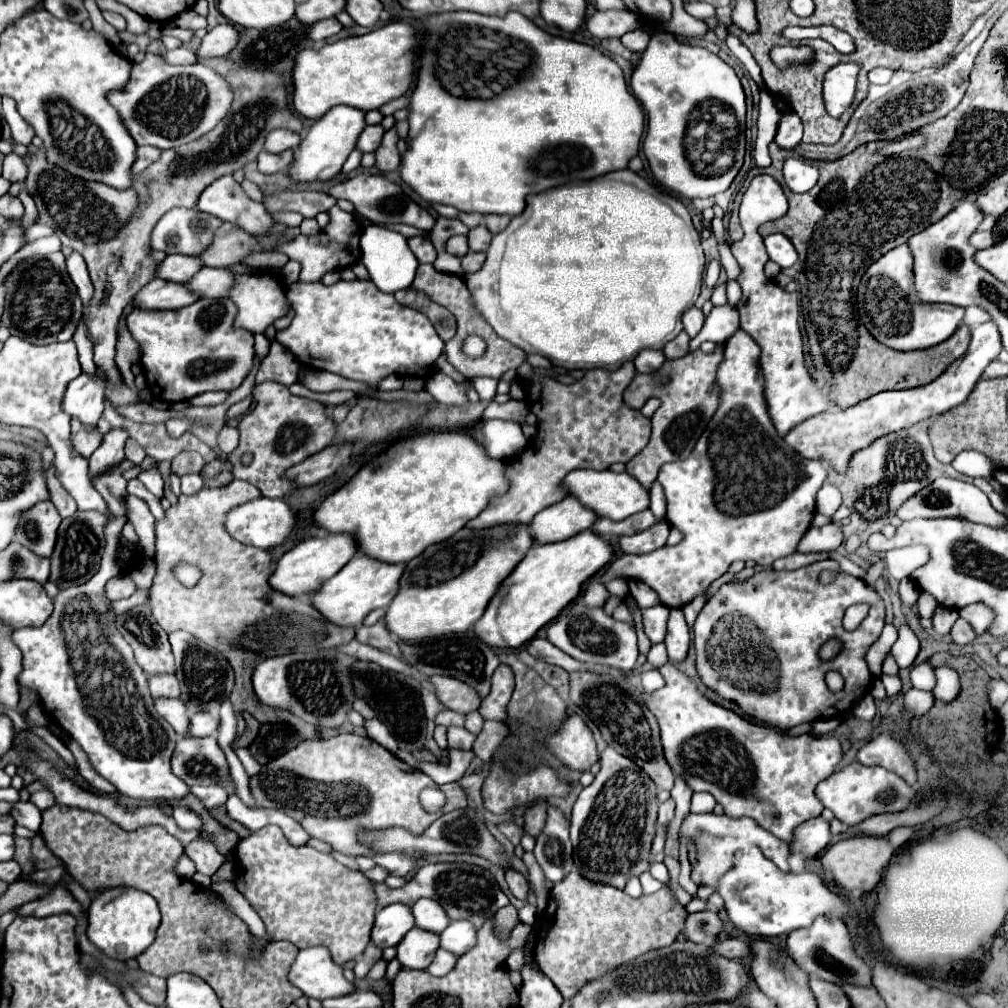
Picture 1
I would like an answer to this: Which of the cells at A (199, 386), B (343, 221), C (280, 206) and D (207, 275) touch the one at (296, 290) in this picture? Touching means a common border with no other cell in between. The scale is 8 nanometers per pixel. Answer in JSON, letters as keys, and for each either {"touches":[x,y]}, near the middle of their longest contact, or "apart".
{"A":"apart","B":{"touches":[309,282]},"C":"apart","D":"apart"}

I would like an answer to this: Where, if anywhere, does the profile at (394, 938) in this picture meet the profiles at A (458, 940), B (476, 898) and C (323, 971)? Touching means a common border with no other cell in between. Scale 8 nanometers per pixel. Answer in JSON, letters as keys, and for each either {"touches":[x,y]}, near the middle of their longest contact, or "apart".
{"A":"apart","B":{"touches":[396,902]},"C":"apart"}

